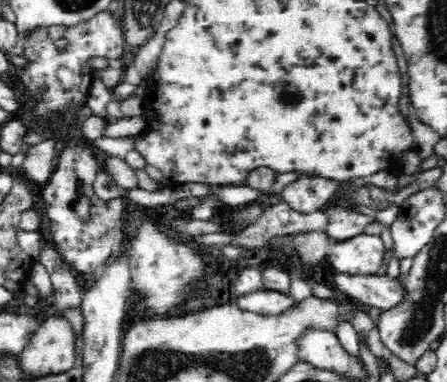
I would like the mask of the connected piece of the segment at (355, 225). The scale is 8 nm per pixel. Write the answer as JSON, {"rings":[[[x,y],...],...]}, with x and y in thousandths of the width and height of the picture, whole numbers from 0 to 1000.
{"rings":[[[747,529],[732,537],[723,552],[734,568],[734,584],[725,599],[736,607],[745,631],[767,631],[812,613],[814,594],[830,579],[839,576],[848,584],[848,573],[834,573],[814,560],[803,563],[787,552],[785,542],[754,537]]]}

